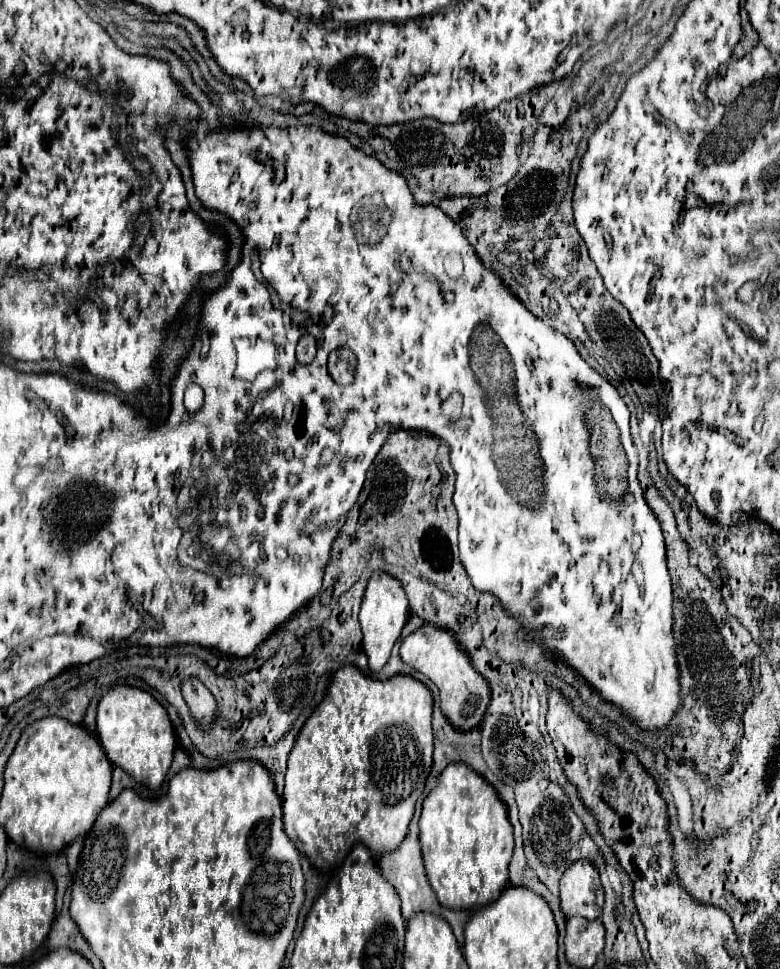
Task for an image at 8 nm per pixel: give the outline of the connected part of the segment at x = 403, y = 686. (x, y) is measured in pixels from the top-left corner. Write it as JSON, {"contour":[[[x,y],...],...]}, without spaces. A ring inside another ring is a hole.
{"contour":[[[344,664],[342,668],[338,668],[338,672],[332,676],[326,698],[312,712],[312,716],[304,722],[304,726],[302,726],[298,738],[296,738],[296,744],[292,748],[292,756],[288,756],[284,802],[282,802],[284,830],[286,830],[288,838],[294,842],[294,846],[308,856],[308,860],[314,864],[316,870],[328,870],[336,864],[340,866],[344,862],[344,856],[356,844],[364,844],[370,850],[372,856],[392,852],[402,844],[404,836],[408,834],[408,824],[414,816],[416,800],[420,798],[420,794],[424,790],[424,784],[426,784],[426,778],[428,778],[430,768],[432,768],[432,740],[434,740],[434,736],[432,736],[432,694],[422,682],[418,682],[412,676],[392,676],[392,678],[382,682],[382,680],[374,680],[370,676],[364,676],[352,664]]]}

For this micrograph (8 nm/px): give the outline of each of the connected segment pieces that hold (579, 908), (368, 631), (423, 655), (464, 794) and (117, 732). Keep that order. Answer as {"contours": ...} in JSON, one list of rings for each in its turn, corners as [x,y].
{"contours":[[[[578,860],[560,880],[560,908],[566,918],[584,916],[594,920],[604,906],[604,890],[598,870],[588,860]]],[[[374,572],[360,608],[360,626],[364,632],[362,646],[368,656],[368,666],[372,672],[380,672],[382,666],[388,662],[392,646],[400,638],[406,620],[408,620],[408,598],[402,584],[388,572]]],[[[424,624],[402,640],[400,658],[402,662],[408,662],[414,670],[422,672],[426,678],[430,678],[438,686],[440,700],[442,700],[440,704],[442,714],[450,720],[450,724],[456,730],[468,732],[480,726],[490,702],[490,688],[488,688],[488,682],[472,668],[468,654],[460,648],[460,644],[454,640],[452,634],[448,634],[446,630],[434,628],[430,624]]],[[[450,764],[440,774],[438,786],[426,796],[420,816],[420,842],[428,880],[442,906],[454,910],[488,906],[508,886],[508,864],[514,848],[512,824],[506,818],[504,802],[496,796],[496,790],[466,764]]],[[[134,686],[112,688],[98,704],[98,738],[114,766],[120,766],[148,788],[156,790],[162,786],[172,764],[176,736],[168,712],[150,692]]]]}

